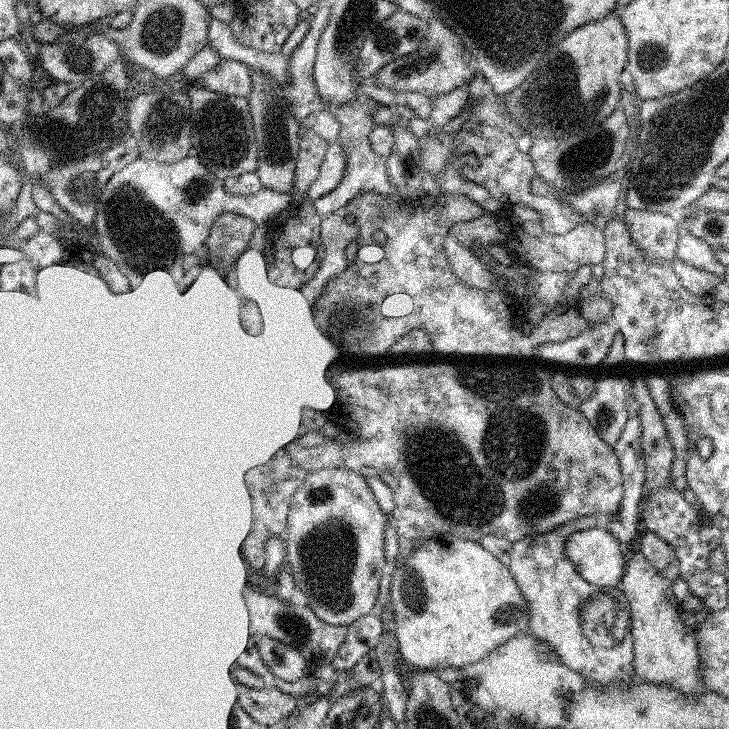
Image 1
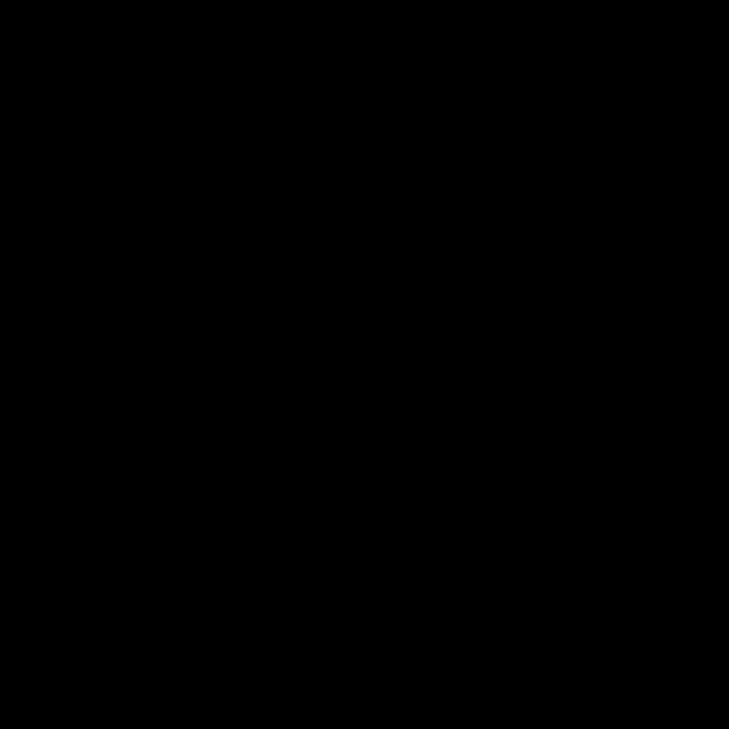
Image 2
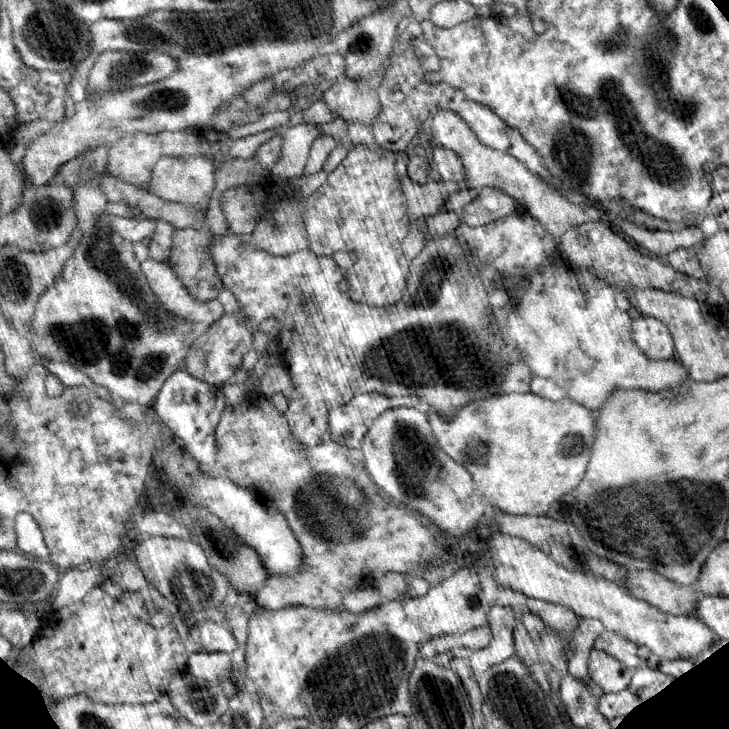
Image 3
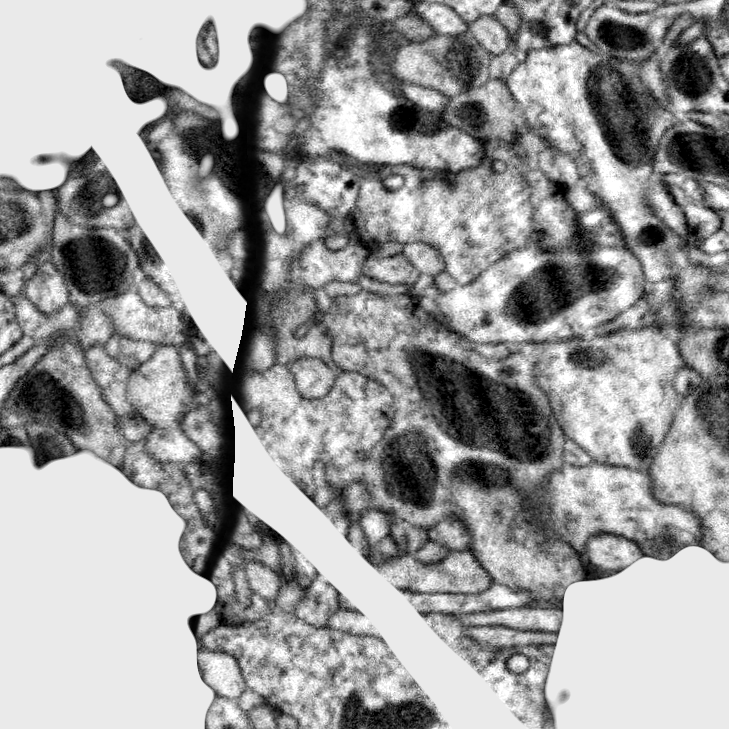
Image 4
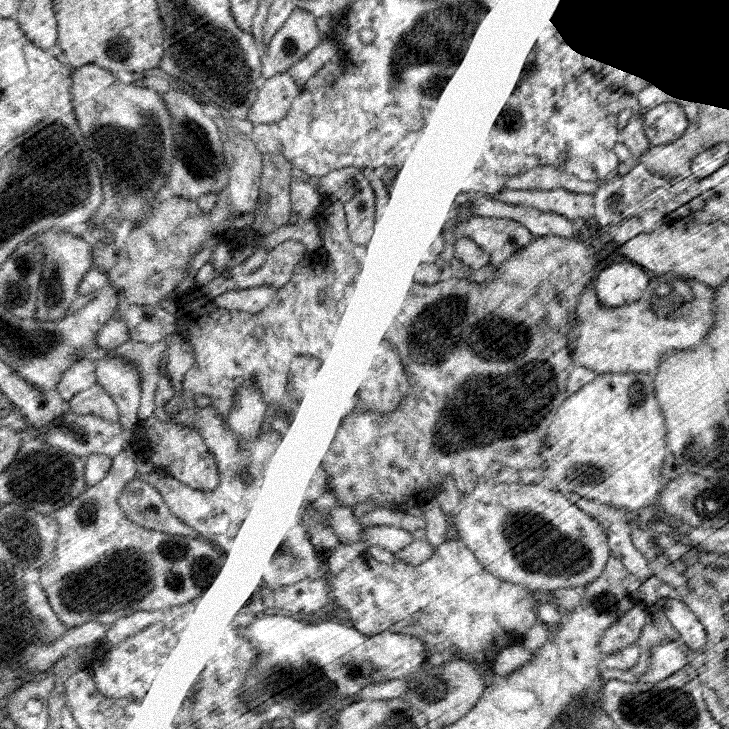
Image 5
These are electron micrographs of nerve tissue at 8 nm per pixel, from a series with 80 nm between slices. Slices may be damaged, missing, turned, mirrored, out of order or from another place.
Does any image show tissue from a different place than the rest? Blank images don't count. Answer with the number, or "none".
none

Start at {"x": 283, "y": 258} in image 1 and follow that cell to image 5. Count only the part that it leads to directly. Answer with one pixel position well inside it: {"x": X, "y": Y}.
{"x": 447, "y": 380}

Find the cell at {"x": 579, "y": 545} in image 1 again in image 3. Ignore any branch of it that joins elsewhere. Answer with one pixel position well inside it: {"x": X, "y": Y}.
{"x": 656, "y": 339}

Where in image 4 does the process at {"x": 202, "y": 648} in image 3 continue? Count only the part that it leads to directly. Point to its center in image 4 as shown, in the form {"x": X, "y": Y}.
{"x": 489, "y": 32}

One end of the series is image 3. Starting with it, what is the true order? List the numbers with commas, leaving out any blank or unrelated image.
3, 4, 5, 1

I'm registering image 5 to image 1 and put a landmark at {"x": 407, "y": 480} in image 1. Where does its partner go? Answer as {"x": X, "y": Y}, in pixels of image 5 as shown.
{"x": 496, "y": 448}

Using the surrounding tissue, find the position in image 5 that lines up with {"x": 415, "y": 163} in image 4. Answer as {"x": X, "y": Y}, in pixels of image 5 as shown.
{"x": 377, "y": 634}

